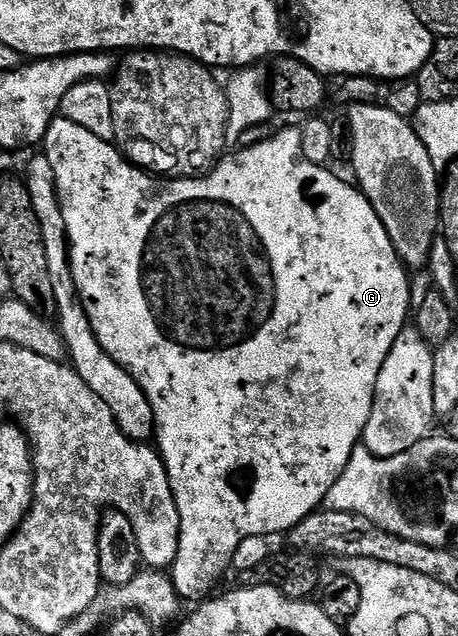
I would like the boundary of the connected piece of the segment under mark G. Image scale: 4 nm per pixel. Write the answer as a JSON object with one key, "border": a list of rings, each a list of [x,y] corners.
{"border":[[[62,115],[57,116],[51,126],[48,127],[47,134],[44,135],[41,142],[41,149],[42,152],[46,153],[49,159],[49,167],[53,167],[53,175],[57,179],[59,206],[65,215],[67,250],[71,256],[71,270],[73,271],[75,286],[79,292],[79,299],[83,302],[83,310],[86,311],[89,323],[93,327],[93,331],[97,335],[103,350],[121,367],[125,367],[129,371],[129,375],[133,375],[133,379],[139,384],[141,391],[147,396],[149,403],[153,407],[153,415],[157,426],[157,442],[159,441],[157,452],[163,459],[163,466],[167,468],[167,474],[171,480],[173,499],[177,503],[177,515],[179,516],[177,557],[175,562],[169,566],[171,582],[177,591],[177,595],[184,602],[195,601],[194,603],[202,603],[216,592],[215,584],[226,573],[229,573],[233,551],[237,551],[237,543],[241,543],[241,539],[249,539],[250,537],[270,538],[271,533],[286,534],[297,522],[303,521],[310,513],[316,512],[322,506],[325,495],[329,495],[329,487],[333,487],[333,483],[337,483],[341,471],[349,463],[351,453],[354,449],[360,448],[363,432],[369,423],[369,415],[373,409],[377,375],[381,375],[381,367],[385,363],[393,343],[397,343],[397,335],[401,335],[401,331],[408,324],[409,314],[413,309],[411,281],[407,278],[409,270],[397,255],[397,251],[393,247],[393,243],[389,239],[389,235],[385,231],[377,211],[373,211],[373,207],[363,190],[352,184],[350,180],[348,180],[349,182],[342,181],[337,174],[330,173],[330,168],[327,165],[309,163],[309,159],[305,159],[305,155],[301,151],[301,135],[299,134],[299,129],[295,127],[293,129],[279,129],[263,142],[257,143],[248,149],[236,148],[232,157],[224,156],[206,175],[183,175],[178,179],[164,179],[162,176],[148,173],[147,170],[141,169],[137,165],[132,165],[130,160],[124,157],[112,142],[97,139],[97,135],[93,135],[93,131],[85,131],[85,127],[77,127],[77,123],[73,123],[68,117]]]}

